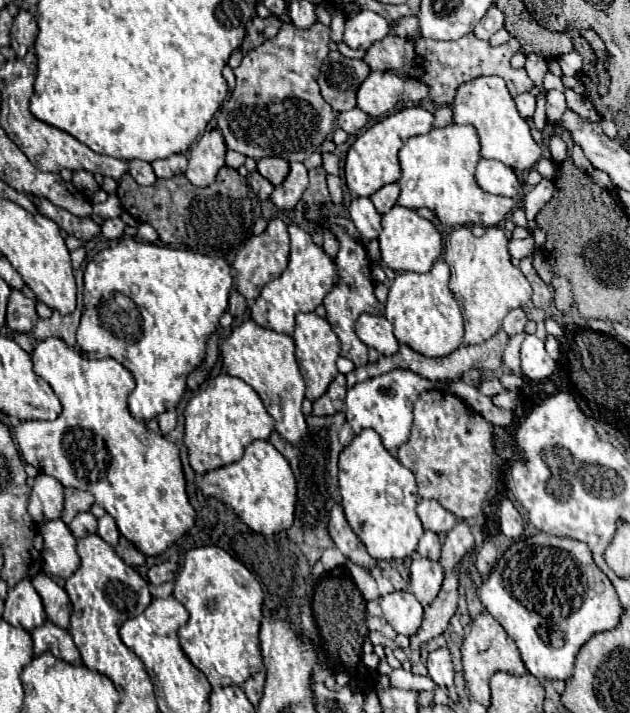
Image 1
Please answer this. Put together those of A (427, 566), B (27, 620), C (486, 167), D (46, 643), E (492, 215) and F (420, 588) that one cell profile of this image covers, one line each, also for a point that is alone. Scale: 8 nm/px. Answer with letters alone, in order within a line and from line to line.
A F
B
C
D
E

